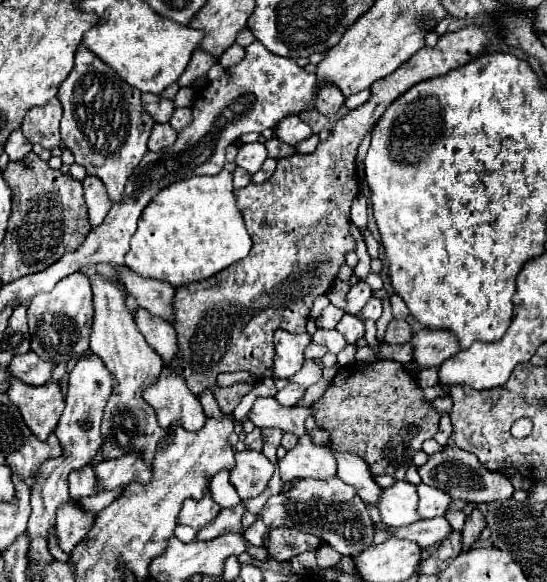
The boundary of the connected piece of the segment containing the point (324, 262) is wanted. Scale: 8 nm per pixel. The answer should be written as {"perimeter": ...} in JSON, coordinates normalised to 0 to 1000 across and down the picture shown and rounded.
{"perimeter":[[[907,33],[892,36],[881,46],[848,46],[830,57],[812,57],[793,81],[775,81],[768,91],[753,95],[717,132],[702,132],[702,139],[687,139],[676,156],[676,170],[658,180],[647,191],[636,191],[625,204],[618,204],[603,225],[603,235],[589,246],[581,246],[578,259],[567,266],[537,263],[530,270],[508,273],[505,297],[483,311],[483,314],[457,314],[442,325],[431,325],[435,359],[446,369],[450,393],[461,407],[461,431],[442,448],[431,448],[417,462],[395,469],[384,479],[358,483],[347,490],[333,490],[322,497],[318,507],[318,565],[325,572],[329,607],[322,620],[314,620],[314,634],[329,641],[340,655],[351,675],[366,679],[377,665],[391,668],[391,682],[402,696],[402,706],[420,713],[428,699],[439,692],[439,686],[461,668],[461,658],[431,658],[424,665],[399,665],[395,644],[413,637],[457,637],[461,644],[483,644],[497,631],[501,613],[501,593],[497,576],[505,565],[519,569],[559,569],[559,548],[567,545],[567,531],[578,510],[596,507],[607,490],[618,479],[622,459],[633,452],[629,438],[636,431],[651,428],[651,414],[640,404],[640,356],[651,335],[658,332],[654,311],[651,311],[651,259],[662,246],[662,239],[680,225],[687,208],[698,201],[706,184],[724,174],[739,156],[746,156],[753,146],[812,129],[826,119],[837,119],[874,98],[888,88],[888,81],[899,74],[899,67],[914,64],[914,40]]]}

